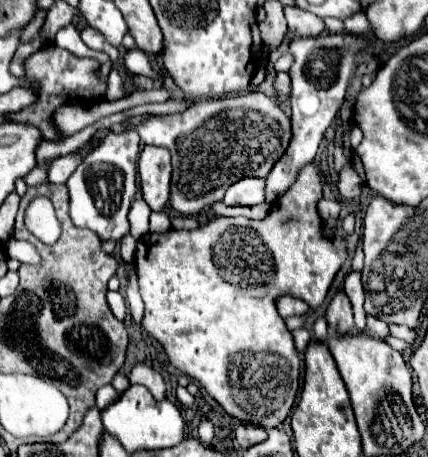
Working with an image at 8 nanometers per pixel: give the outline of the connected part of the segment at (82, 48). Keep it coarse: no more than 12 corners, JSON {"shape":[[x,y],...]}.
{"shape":[[65,26],[55,44],[81,58],[105,64],[109,56],[87,48],[75,26]]}

